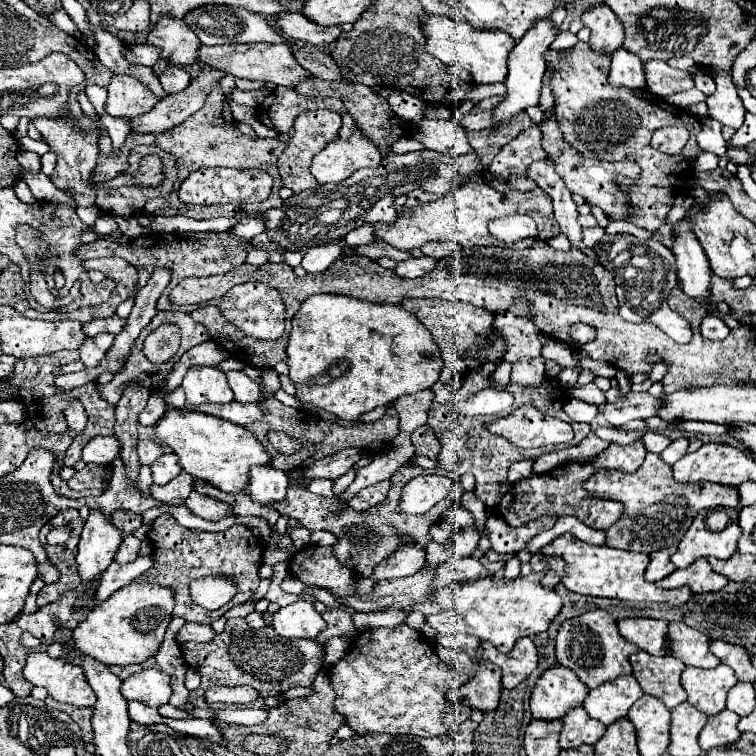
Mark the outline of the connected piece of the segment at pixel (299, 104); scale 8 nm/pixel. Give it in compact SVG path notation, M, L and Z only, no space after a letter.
M277 86L273 94L265 98L263 106L257 108L255 116L267 128L273 128L277 132L289 132L299 114L319 108L331 108L340 115L346 112L343 102L337 98L301 96L291 88Z

